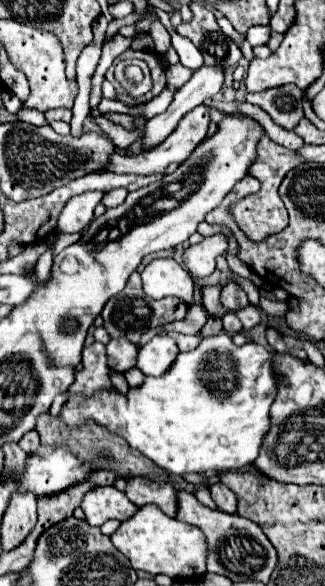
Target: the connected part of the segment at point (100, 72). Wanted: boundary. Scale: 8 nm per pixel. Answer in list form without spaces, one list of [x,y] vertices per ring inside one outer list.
[[[139,32],[139,34],[135,34],[135,36],[121,36],[121,34],[115,34],[111,40],[107,40],[105,44],[103,44],[103,52],[101,52],[101,60],[99,60],[99,64],[97,64],[97,68],[95,68],[95,74],[93,74],[93,78],[97,78],[97,80],[105,80],[103,76],[105,76],[105,72],[107,72],[107,68],[111,66],[111,62],[119,56],[119,54],[123,54],[125,50],[129,50],[131,48],[131,44],[139,38],[139,36],[143,36],[145,32]]]

